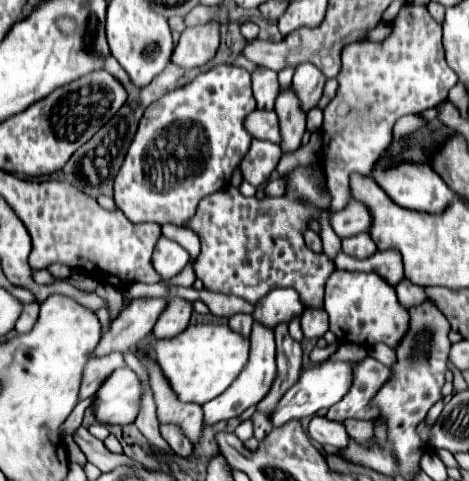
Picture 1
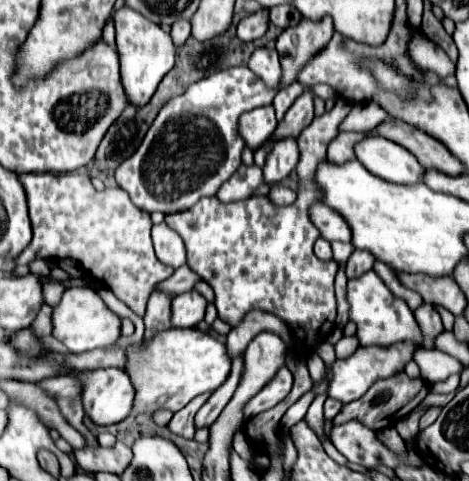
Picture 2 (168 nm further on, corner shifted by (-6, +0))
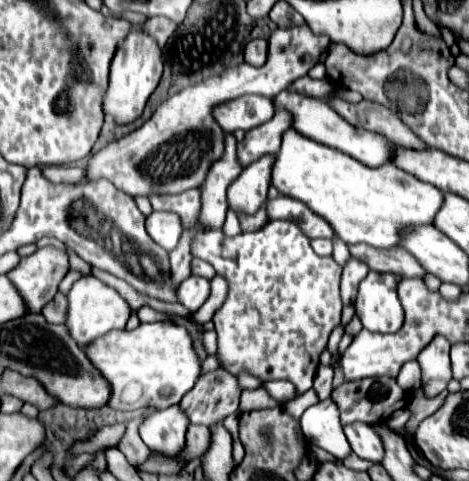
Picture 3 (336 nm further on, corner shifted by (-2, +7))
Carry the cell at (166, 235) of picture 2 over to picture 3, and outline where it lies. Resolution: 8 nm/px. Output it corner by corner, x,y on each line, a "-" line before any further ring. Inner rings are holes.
152,212
146,218
146,232
158,246
162,246
166,252
172,252
180,242
182,224
176,214

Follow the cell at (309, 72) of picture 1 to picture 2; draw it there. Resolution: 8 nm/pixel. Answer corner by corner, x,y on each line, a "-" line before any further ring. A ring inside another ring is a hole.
304,91
304,95
300,95
294,105
286,111
284,119
278,123
276,133
270,135
268,143
276,143
280,139
288,139
288,137
298,137
302,133
304,127
308,127
314,119
314,101
310,91

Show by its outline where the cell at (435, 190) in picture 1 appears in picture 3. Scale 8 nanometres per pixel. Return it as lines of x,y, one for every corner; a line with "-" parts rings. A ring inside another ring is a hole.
282,90
276,98
274,98
274,104
276,106
286,106
290,108
290,112
294,112
294,128
316,140
316,142
322,142
330,148
336,148
352,158
356,158
358,162
366,164
366,166
380,166
380,164
388,164
392,162
394,158
394,152
396,152
396,144
386,140
386,136
382,134
376,134
376,132
368,132
364,128
354,128
352,124
348,124
346,120
342,120
342,116
338,116
334,112
332,106
328,106
324,100
316,100
316,98
308,98
308,96
302,96
302,94
296,94
296,92
288,92
288,90

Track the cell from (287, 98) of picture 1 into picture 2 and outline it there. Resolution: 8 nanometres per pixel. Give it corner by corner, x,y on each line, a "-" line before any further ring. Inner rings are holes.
296,139
278,141
272,147
272,151
268,153
266,163
262,167
264,183
266,185
274,185
274,183
282,181
298,165
298,159
300,159
300,151
298,151

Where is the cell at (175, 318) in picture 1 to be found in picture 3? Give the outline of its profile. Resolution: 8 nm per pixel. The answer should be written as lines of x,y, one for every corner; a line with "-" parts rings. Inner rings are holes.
190,276
178,286
178,302
188,308
190,312
196,312
208,298
210,294
210,282
200,276

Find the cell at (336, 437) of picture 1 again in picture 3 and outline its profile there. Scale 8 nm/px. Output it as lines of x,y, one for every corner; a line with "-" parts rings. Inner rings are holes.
354,422
344,426
344,434
352,446
352,452
370,462
382,462
384,442
372,424

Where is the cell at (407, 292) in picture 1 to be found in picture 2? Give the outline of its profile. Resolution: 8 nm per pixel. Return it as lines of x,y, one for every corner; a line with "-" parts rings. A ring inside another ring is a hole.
424,303
420,309
414,311
414,317
418,321
418,327
424,337
424,349
434,349
434,339
444,333
444,325
440,321
440,315
430,303

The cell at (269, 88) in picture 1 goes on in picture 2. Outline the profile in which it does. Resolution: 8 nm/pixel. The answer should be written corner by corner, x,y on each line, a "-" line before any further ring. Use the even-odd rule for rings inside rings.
258,47
250,61
248,61
248,67
258,75
262,77
262,81
268,85
268,87
276,87
278,81
280,81
280,61
278,61
278,53
276,49
268,49
268,47

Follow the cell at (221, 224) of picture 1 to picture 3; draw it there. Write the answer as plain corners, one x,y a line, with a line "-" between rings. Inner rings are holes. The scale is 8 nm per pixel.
200,190
182,192
178,196
150,196
152,208
156,212
174,212
180,216
184,230
196,230
190,252
194,258
206,260
214,266
216,274
226,278
228,296
224,304
214,314
214,326
218,332
218,356
222,368
240,374
248,370
260,380
290,380
298,396
312,388
312,380
318,368
318,358
326,348
328,336
336,324
340,324
340,274
342,266
334,262
332,256
322,258
310,248
308,236
298,228
294,220
270,220
256,232
240,232
234,238
228,238
222,228
202,228
200,226

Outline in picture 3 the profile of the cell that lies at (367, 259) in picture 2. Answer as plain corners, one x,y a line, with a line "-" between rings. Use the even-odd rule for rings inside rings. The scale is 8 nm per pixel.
354,256
344,264
342,286
340,286
342,302
344,302
344,304
352,304
352,302
354,302
354,296
356,296
358,284
360,284
360,280
366,278
368,270
370,270
370,268
368,268
362,260
358,260
358,258
354,258

